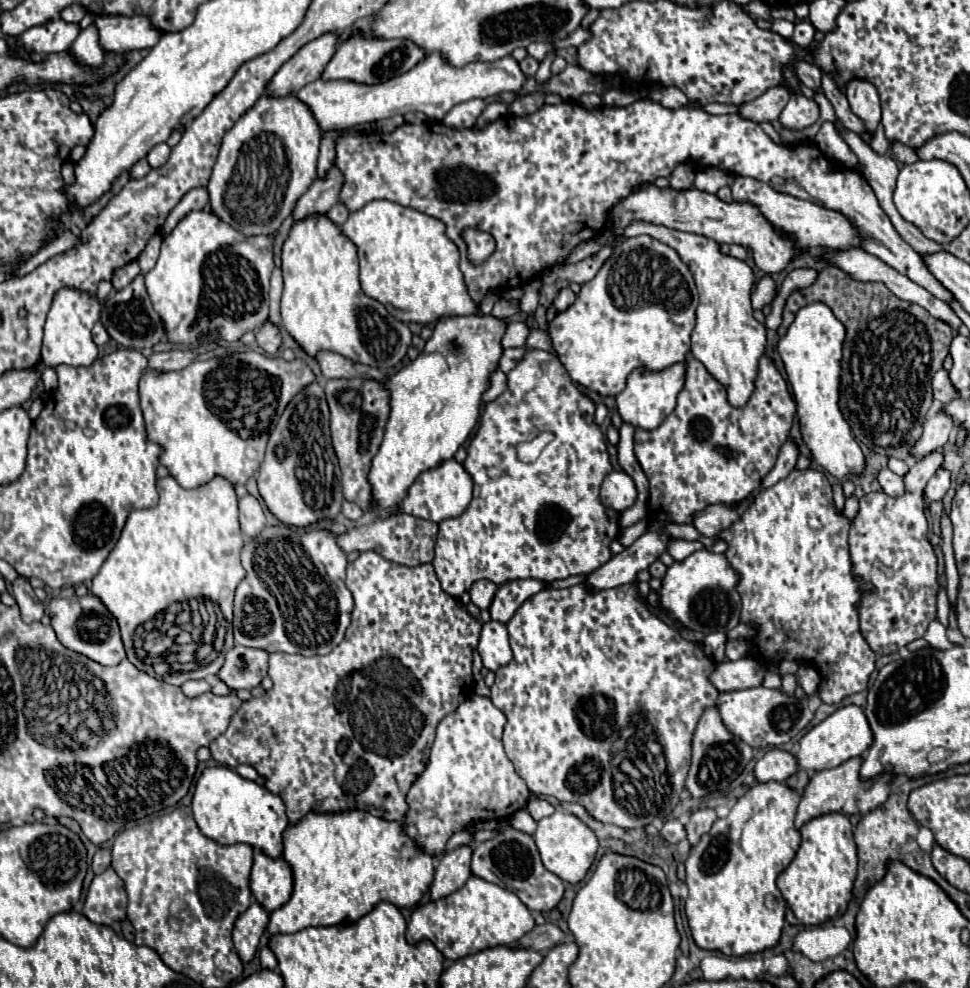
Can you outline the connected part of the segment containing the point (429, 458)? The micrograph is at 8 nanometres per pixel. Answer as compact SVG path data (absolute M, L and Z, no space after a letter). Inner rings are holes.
M470 314L440 318L420 356L390 376L378 368L350 362L350 358L342 358L342 354L316 354L324 378L374 378L384 382L392 394L390 420L368 474L382 518L396 510L418 474L454 458L456 450L476 426L482 394L488 390L490 374L498 370L498 360L504 350L500 344L504 332L506 322L494 316Z

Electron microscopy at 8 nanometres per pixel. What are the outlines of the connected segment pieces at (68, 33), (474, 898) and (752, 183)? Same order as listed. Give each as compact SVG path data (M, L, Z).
M58 18L54 22L46 22L42 26L34 26L26 30L18 42L26 52L34 50L34 52L50 54L50 52L68 50L76 40L78 32L80 32L78 24L64 22L62 18Z
M470 876L468 882L450 896L416 906L408 922L406 938L410 944L426 938L446 958L458 960L486 948L510 946L524 934L528 934L532 928L534 928L534 918L516 894L500 888L498 884L486 882L478 876Z
M744 176L734 178L732 196L734 196L734 200L748 200L748 202L756 204L760 208L760 212L764 214L764 218L770 220L784 234L792 236L798 246L804 246L804 248L822 246L822 248L834 248L834 250L860 248L862 240L860 240L860 234L858 234L858 228L854 224L850 224L850 220L836 210L828 210L828 208L818 206L814 202L776 192L768 184L754 180L754 178L744 178Z

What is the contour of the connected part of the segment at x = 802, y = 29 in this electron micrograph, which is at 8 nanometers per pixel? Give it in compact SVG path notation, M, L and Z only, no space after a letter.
M808 20L796 22L792 42L794 42L796 46L808 46L808 44L812 42L812 38L814 38L814 32L816 32L816 28L814 28L814 26L812 26Z

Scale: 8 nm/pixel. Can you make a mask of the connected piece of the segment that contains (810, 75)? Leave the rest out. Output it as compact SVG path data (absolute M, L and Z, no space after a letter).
M794 58L794 72L796 72L798 80L804 82L808 88L812 88L812 90L822 90L822 88L820 88L822 72L818 70L818 66L810 66L810 62L802 62L800 58Z

